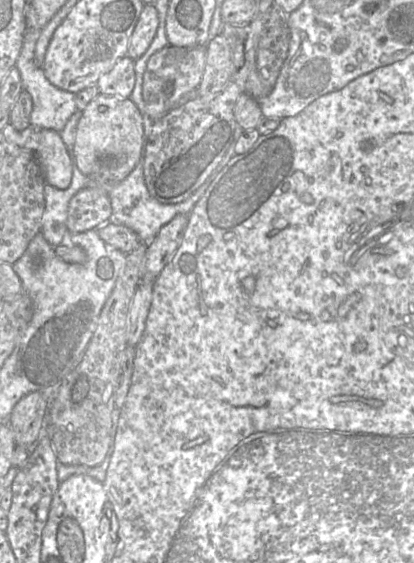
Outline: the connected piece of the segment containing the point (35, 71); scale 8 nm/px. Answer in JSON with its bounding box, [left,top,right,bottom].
[16,30,77,133]

